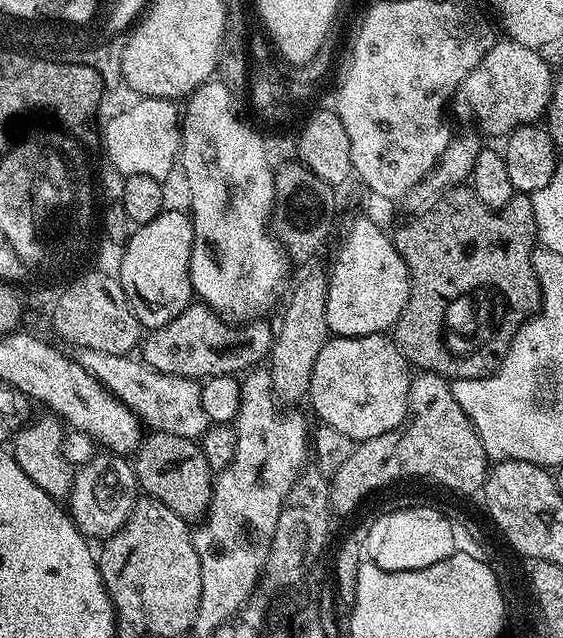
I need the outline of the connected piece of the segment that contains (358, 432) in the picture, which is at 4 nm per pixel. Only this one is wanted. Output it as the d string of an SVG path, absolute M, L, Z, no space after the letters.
M390 335L335 336L328 339L317 355L316 364L313 366L309 401L311 400L322 423L333 426L333 430L341 430L341 434L349 434L349 438L356 442L368 440L395 431L406 420L407 399L412 379L412 369Z

